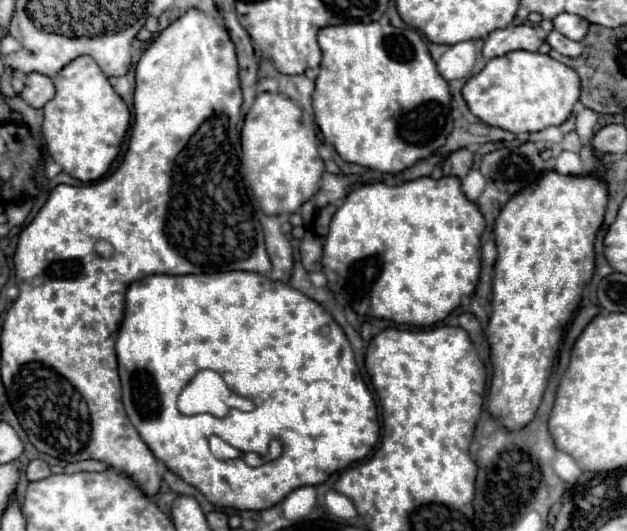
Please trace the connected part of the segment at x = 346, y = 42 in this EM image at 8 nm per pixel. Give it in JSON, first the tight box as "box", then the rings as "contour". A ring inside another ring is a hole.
{"box":[313,22,451,174],"contour":[[[357,22],[325,26],[319,30],[319,46],[323,52],[321,72],[313,92],[313,112],[323,138],[339,152],[345,162],[353,162],[371,170],[397,174],[417,160],[439,150],[451,128],[451,94],[445,78],[437,74],[437,66],[427,44],[411,28],[395,28],[381,22]]]}

